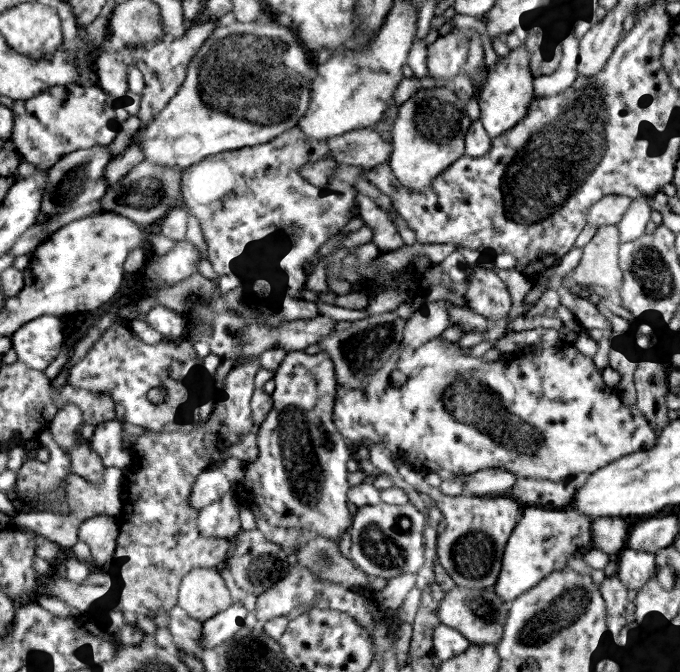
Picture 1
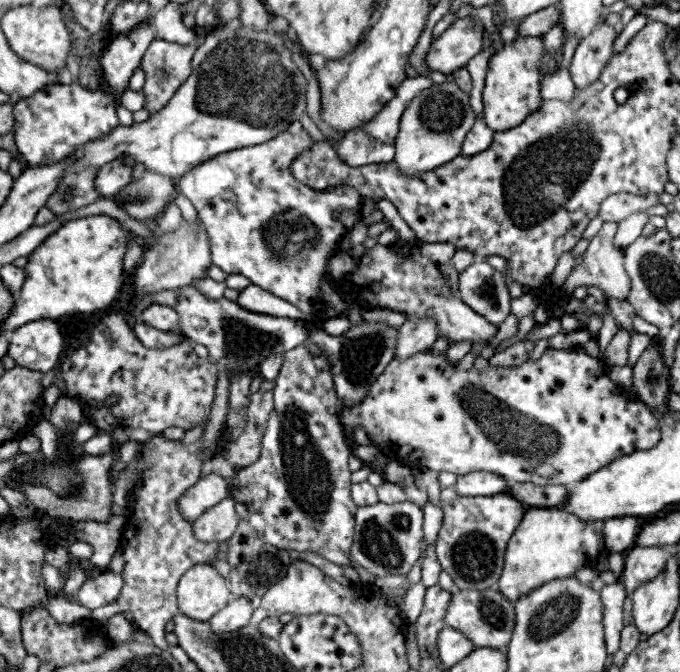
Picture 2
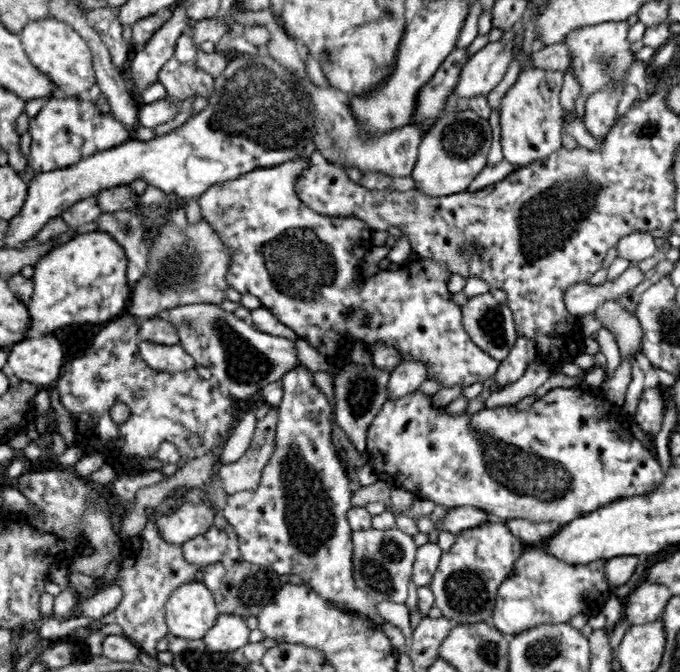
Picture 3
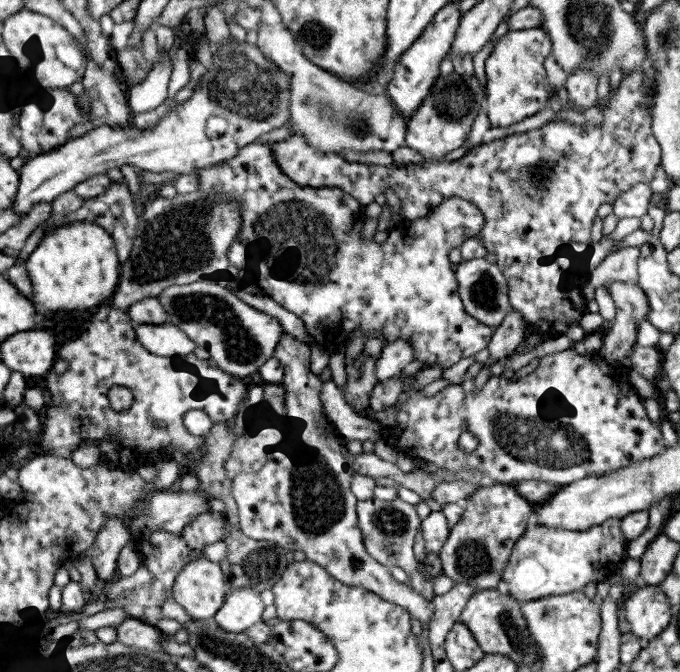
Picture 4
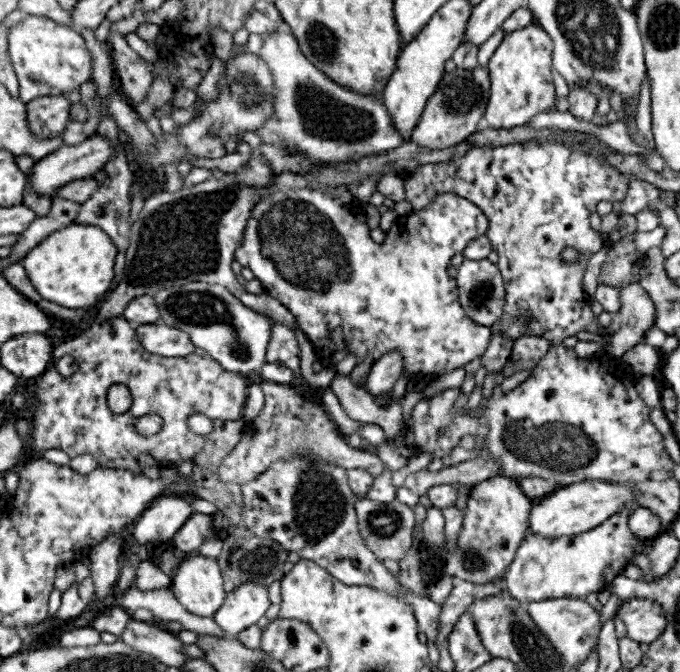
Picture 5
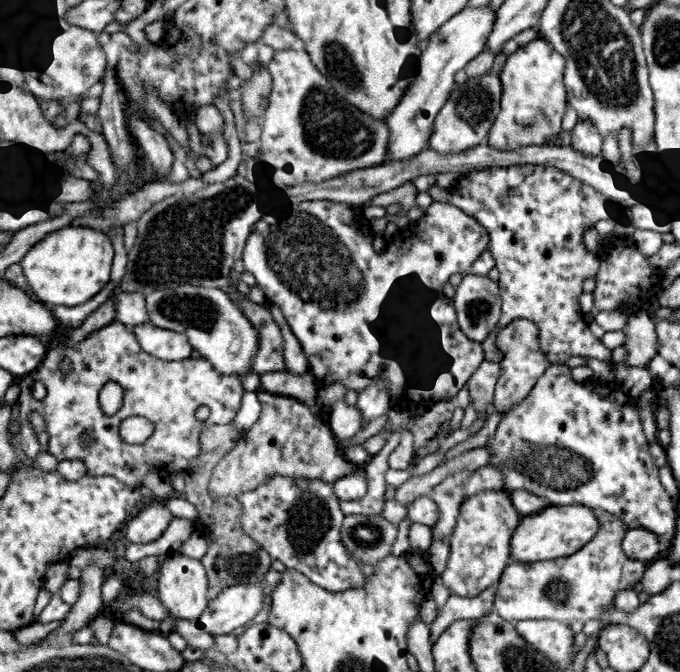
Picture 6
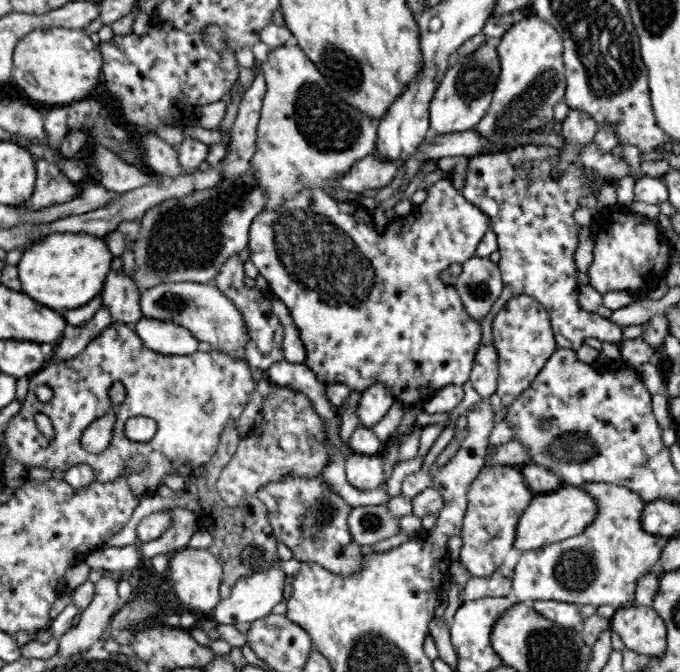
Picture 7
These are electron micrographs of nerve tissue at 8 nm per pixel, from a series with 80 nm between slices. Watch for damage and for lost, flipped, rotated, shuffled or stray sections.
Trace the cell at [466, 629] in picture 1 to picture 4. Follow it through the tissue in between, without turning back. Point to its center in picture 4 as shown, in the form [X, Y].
[495, 620]

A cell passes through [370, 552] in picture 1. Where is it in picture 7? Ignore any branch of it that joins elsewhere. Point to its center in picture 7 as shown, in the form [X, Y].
[367, 525]

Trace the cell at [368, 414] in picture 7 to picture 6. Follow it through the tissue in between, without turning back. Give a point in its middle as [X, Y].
[373, 401]

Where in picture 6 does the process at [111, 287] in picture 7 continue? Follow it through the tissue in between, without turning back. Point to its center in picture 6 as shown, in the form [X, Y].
[132, 308]

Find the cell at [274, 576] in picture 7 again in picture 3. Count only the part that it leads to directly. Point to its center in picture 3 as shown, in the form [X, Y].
[230, 633]

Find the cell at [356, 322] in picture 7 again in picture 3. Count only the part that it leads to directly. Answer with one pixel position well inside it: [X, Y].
[305, 268]

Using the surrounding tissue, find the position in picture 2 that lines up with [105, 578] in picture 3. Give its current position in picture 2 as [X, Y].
[113, 563]

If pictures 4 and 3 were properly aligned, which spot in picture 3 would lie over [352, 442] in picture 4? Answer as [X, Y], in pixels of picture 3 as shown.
[350, 469]

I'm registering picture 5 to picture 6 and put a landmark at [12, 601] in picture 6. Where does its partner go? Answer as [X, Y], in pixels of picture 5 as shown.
[27, 604]

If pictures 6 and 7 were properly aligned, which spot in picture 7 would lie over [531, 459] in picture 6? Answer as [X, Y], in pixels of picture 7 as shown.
[539, 440]

